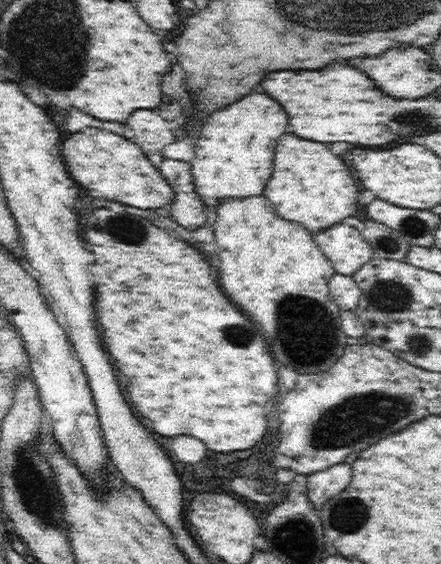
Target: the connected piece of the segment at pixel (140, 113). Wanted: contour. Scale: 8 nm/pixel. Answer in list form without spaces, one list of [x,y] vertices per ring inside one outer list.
[[[136,110],[136,112],[130,116],[128,124],[135,134],[134,141],[146,154],[160,152],[164,146],[172,144],[172,142],[175,141],[175,124],[164,119],[156,110]]]

